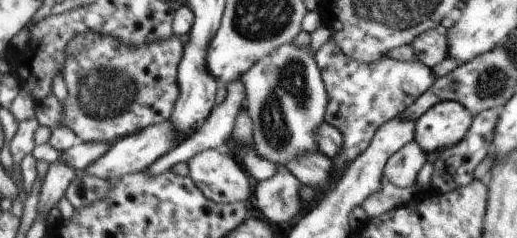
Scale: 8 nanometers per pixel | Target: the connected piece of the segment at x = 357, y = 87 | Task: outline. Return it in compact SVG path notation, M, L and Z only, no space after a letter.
M331 37L315 54L327 91L326 123L333 125L343 135L343 150L333 161L333 171L351 164L369 145L376 130L393 117L402 115L417 97L434 82L432 68L418 61L405 62L384 57L374 63L360 63L350 59Z

